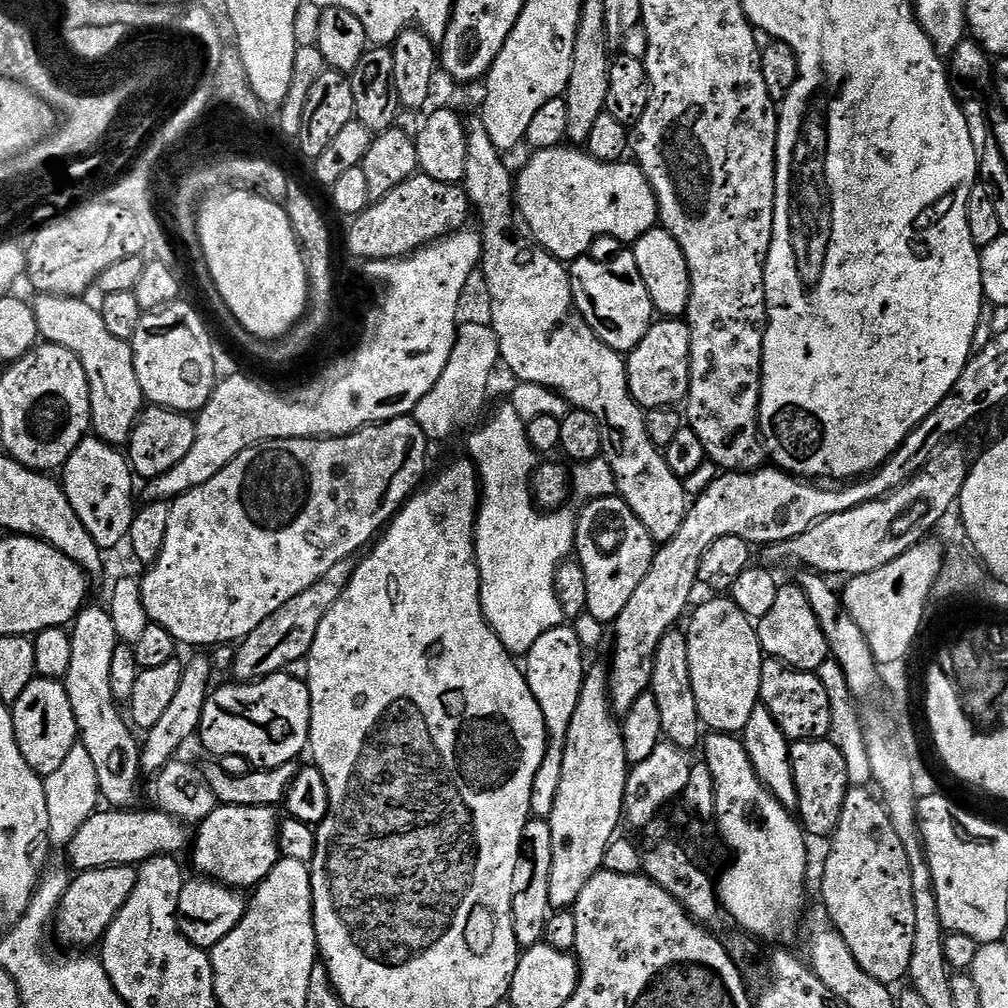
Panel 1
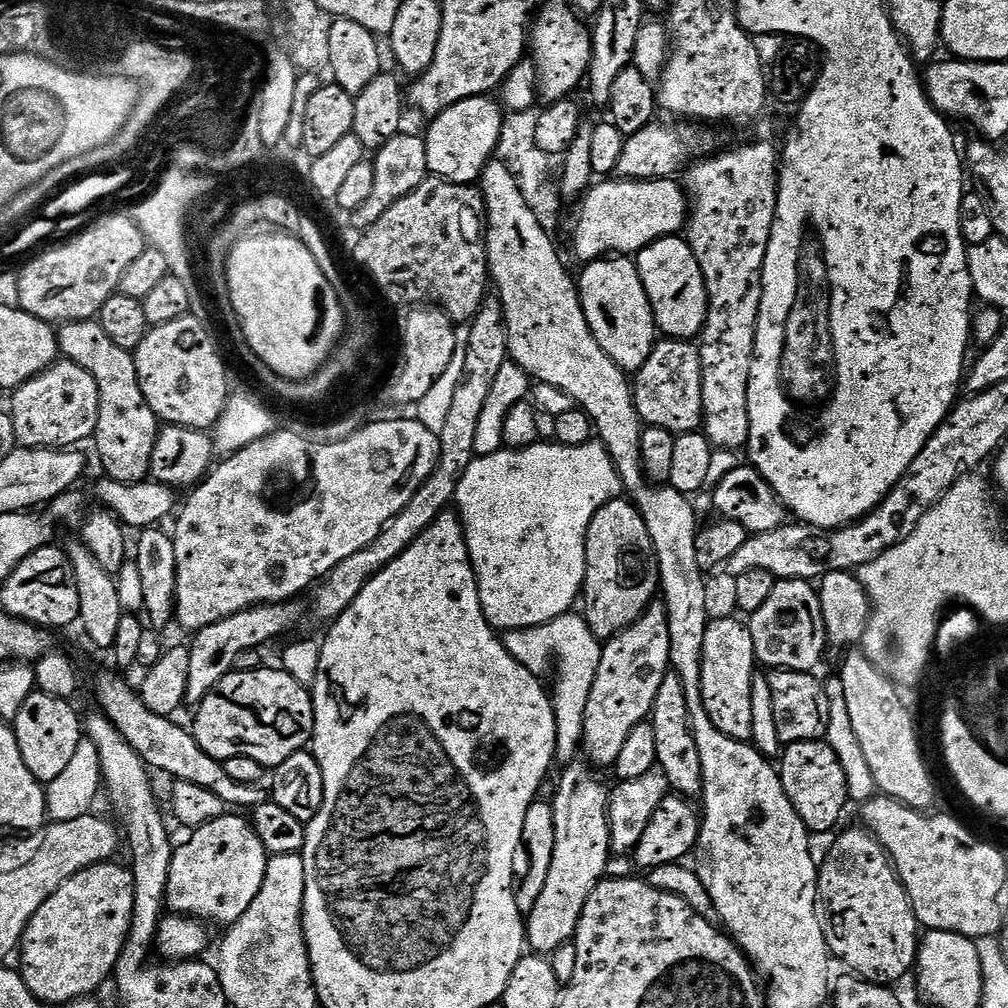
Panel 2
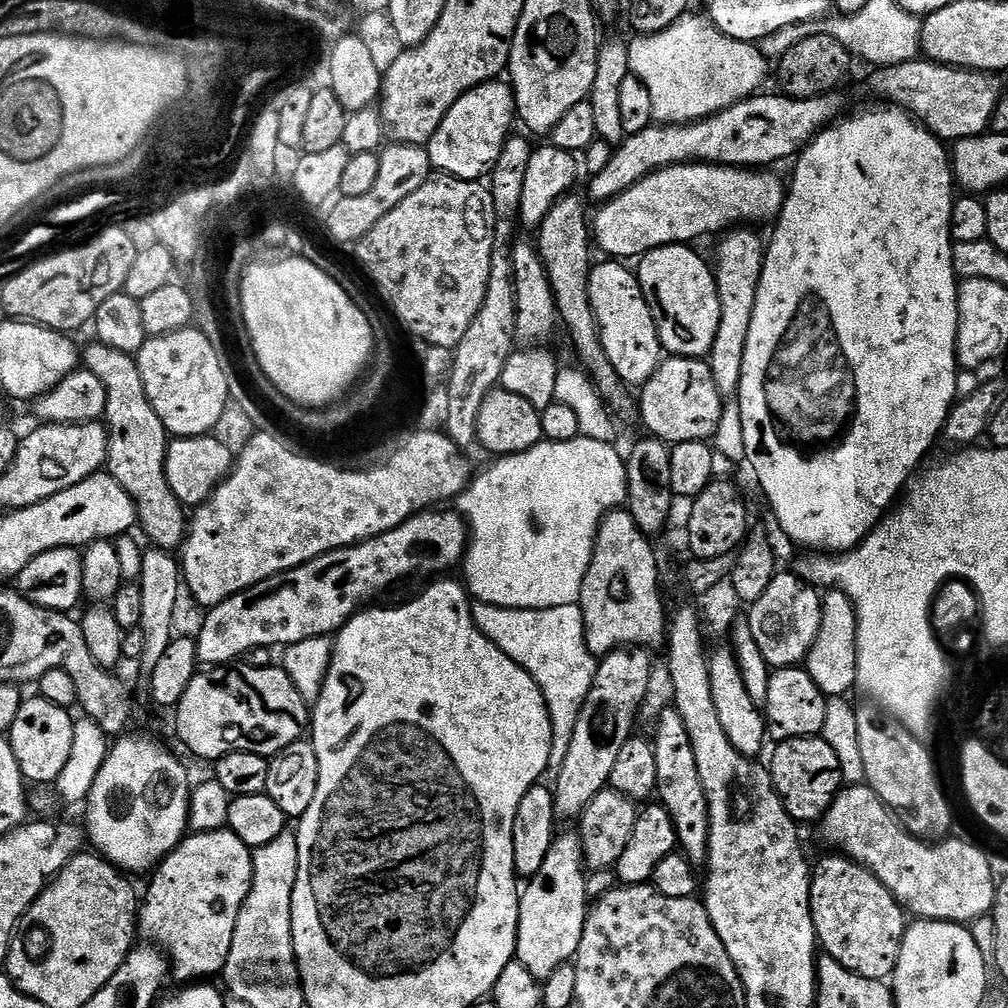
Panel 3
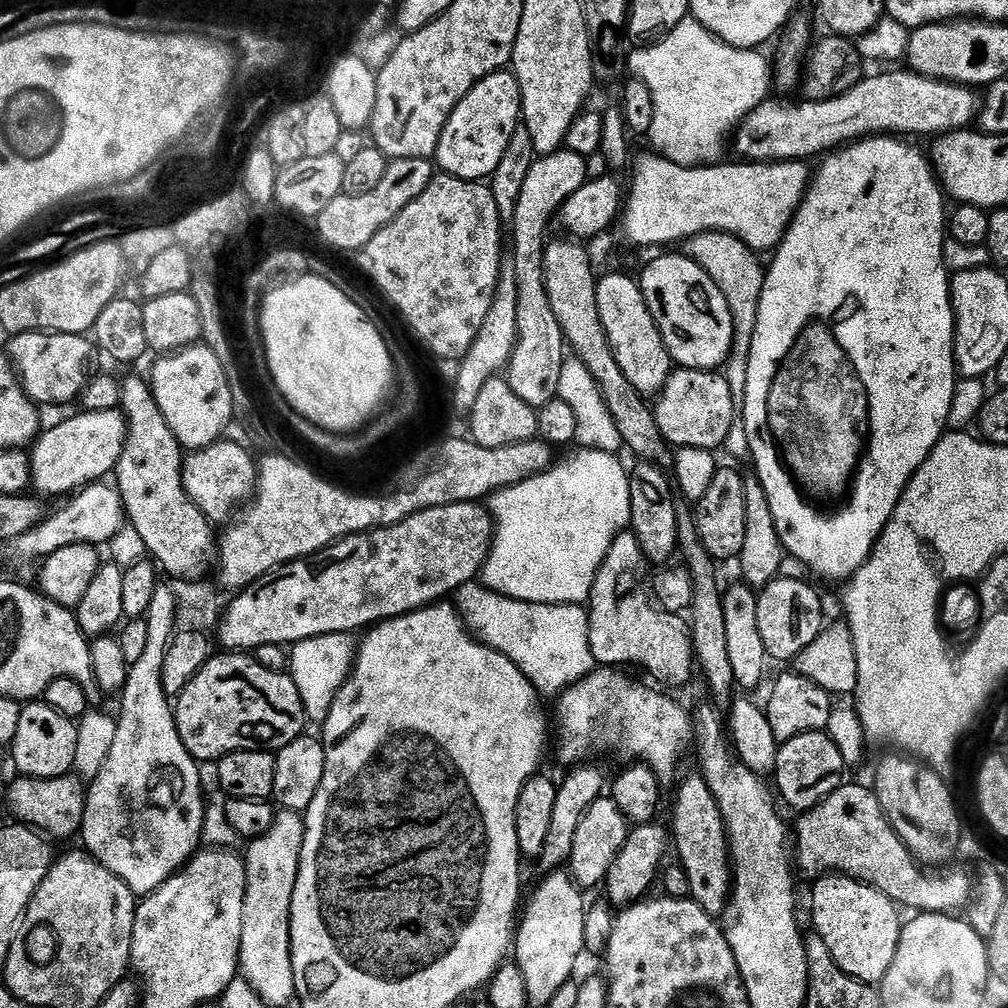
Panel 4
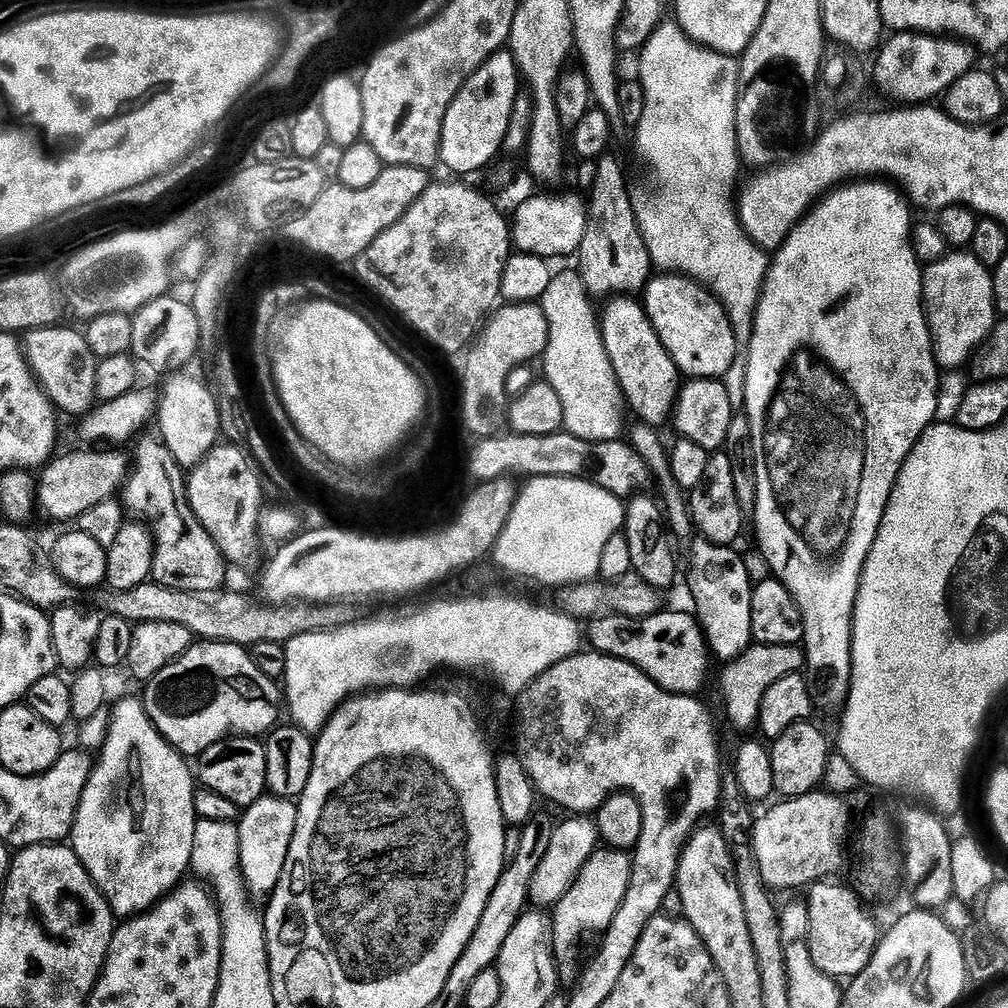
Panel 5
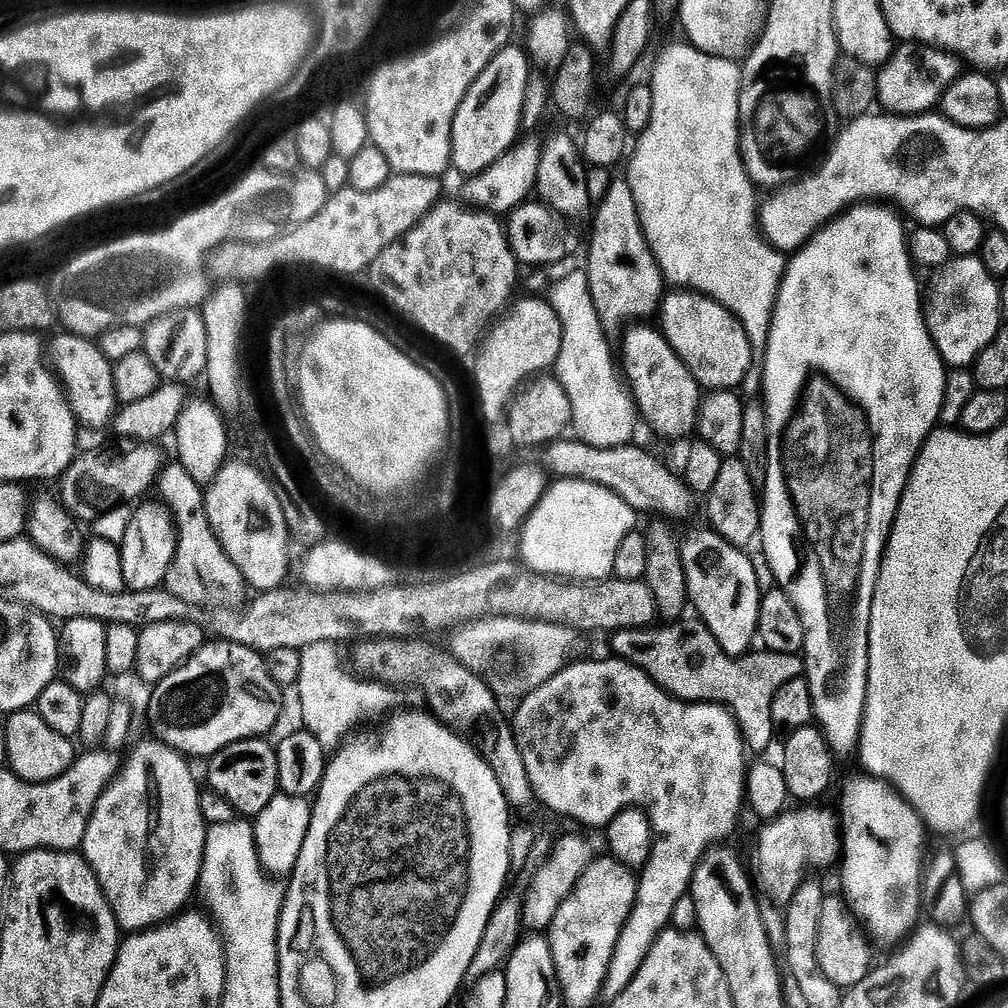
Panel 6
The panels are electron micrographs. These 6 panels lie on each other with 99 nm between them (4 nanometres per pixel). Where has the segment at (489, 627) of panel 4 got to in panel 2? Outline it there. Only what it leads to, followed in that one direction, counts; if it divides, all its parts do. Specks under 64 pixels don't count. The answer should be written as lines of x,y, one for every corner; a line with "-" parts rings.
569,610
545,624
532,628
513,628
502,636
504,648
518,663
530,671
544,674
550,664
556,663
556,692
551,693
552,708
556,712
555,763
567,766
573,763
576,750
581,747
584,733
586,698
590,698
590,686
594,686
594,674
598,674
601,641
590,630
579,611

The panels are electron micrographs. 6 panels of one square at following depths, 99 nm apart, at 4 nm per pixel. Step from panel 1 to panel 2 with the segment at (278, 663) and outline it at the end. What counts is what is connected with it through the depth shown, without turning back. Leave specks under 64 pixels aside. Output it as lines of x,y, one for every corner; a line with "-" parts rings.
485,299
476,315
471,317
468,326
468,345
465,348
463,345
462,348
464,361
460,364
460,381
457,382
456,388
451,389
450,410
446,410
444,425
438,434
440,457
436,460
434,470
421,482
420,489
412,495
410,502
406,502
404,509
393,520
384,524
372,544
350,554
350,558
339,560
331,572
323,577
324,585
316,592
316,612
325,622
341,616
354,602
354,598
358,598
366,582
383,570
395,556
402,555
436,517
447,509
444,507
453,503
456,485
459,484
462,474
472,465
472,447
479,414
486,405
487,395
498,377
498,370
501,370
504,361
509,359
508,329
504,326
504,307
499,299

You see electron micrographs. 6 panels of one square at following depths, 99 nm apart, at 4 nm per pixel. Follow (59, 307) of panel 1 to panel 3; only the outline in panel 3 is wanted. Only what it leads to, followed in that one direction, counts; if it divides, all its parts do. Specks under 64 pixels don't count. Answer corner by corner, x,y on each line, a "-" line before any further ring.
99,342
82,352
82,364
87,371
93,372
106,390
106,410
102,420
108,433
107,475
113,476
136,502
139,527
149,536
155,547
176,550
183,545
190,523
186,508
172,493
167,481
166,466
170,433
162,418
154,410
142,386
142,374
136,364
135,355
114,350

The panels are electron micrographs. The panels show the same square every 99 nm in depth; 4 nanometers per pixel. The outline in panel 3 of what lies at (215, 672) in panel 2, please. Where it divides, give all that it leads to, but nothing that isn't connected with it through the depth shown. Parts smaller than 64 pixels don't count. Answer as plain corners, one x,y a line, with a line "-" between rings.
421,510
388,532
373,535
372,539
362,540
349,548
339,548
322,554
310,562
299,564
297,568
291,568
289,572
280,572
237,596
231,596
215,608
207,609
205,616
208,617
203,617
200,632
194,637
197,661
204,666
228,666
239,661
252,648
275,649
276,644
287,646
304,639
339,633
357,612
371,605
375,601
372,599
379,592
386,591
391,584
414,575
416,571
424,576
435,577
437,574
447,573
444,571
454,567
456,563
457,567
465,559
470,543
468,522
459,511
440,511
444,510

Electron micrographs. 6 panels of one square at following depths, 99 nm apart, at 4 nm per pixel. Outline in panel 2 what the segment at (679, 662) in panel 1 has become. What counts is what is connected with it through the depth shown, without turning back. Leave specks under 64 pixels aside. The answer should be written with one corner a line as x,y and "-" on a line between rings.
676,675
665,676
662,686
658,686
658,694
652,703
650,723
654,730
654,739
657,741
657,767
668,780
669,787
686,798
699,797
703,793
701,755
698,754
697,743
694,742
686,690

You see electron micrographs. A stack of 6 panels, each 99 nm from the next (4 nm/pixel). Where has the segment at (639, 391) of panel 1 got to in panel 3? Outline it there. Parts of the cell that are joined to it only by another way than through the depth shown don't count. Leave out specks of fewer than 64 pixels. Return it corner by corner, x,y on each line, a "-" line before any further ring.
669,355
642,385
641,392
644,393
638,396
639,419
644,419
655,439
669,446
695,440
711,441
711,436
720,428
725,401
714,382
712,366
707,359

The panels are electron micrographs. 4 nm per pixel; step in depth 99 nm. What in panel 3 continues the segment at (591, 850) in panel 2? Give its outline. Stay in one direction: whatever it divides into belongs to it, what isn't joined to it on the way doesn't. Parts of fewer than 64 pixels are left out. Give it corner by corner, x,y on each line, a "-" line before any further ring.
561,831
559,835
553,839
550,850
546,854
546,862
542,862
542,866
536,871
536,875
527,881
528,889
526,887
523,889
520,898
520,921
518,922
518,934
516,935
515,959
520,962
521,966
525,967
526,970
530,972
535,980
541,982
548,981
551,975
554,974
559,967
563,966
563,964
569,963
569,961
575,957
578,946
582,942
582,930
584,929
584,924
588,920
588,914
590,911
590,899
588,900
588,880
584,877
584,872
586,873
584,845
575,831
563,832
564,831

